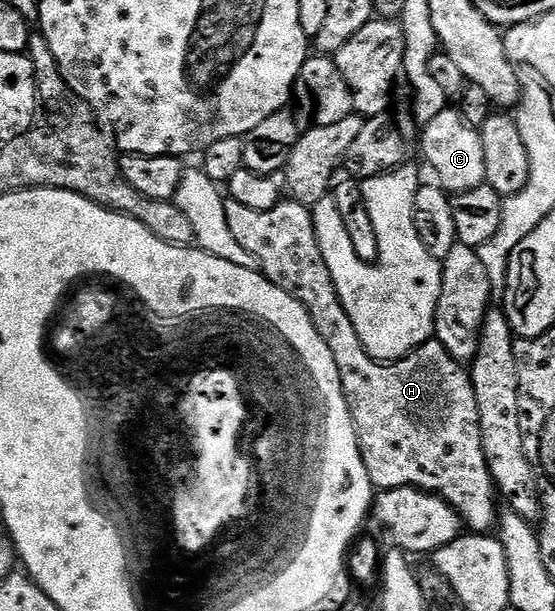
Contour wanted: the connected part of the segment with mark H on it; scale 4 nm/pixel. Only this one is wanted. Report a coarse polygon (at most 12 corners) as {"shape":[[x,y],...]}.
{"shape":[[227,201],[234,244],[340,368],[370,483],[500,510],[467,367],[437,340],[368,356],[311,207]]}

